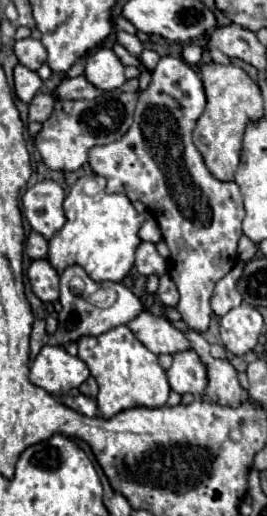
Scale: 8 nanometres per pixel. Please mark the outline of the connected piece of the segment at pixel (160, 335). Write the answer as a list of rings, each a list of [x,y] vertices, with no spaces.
[[[141,311],[135,319],[127,323],[127,327],[155,355],[175,353],[191,347],[181,331],[177,331],[165,317],[153,315],[151,311]]]

